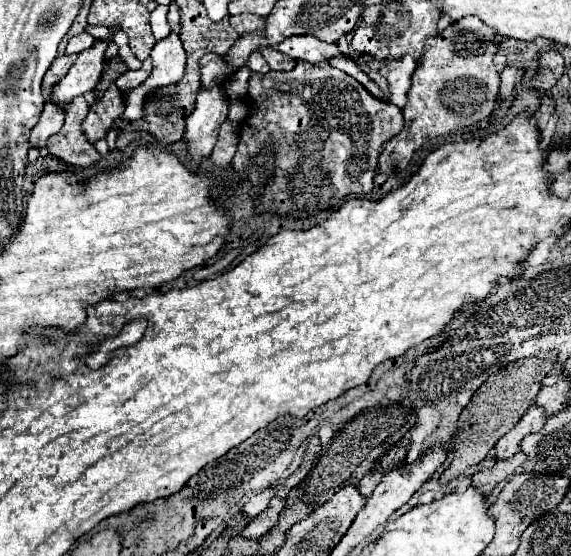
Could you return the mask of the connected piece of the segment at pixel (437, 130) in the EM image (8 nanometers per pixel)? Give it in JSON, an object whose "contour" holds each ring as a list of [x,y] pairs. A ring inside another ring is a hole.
{"contour":[[[465,16],[435,36],[435,44],[419,60],[413,86],[407,92],[407,104],[403,108],[405,130],[387,142],[379,156],[383,174],[407,168],[413,154],[430,139],[451,134],[455,128],[473,126],[493,112],[499,94],[499,72],[493,62],[497,52],[497,30],[475,16]]]}

